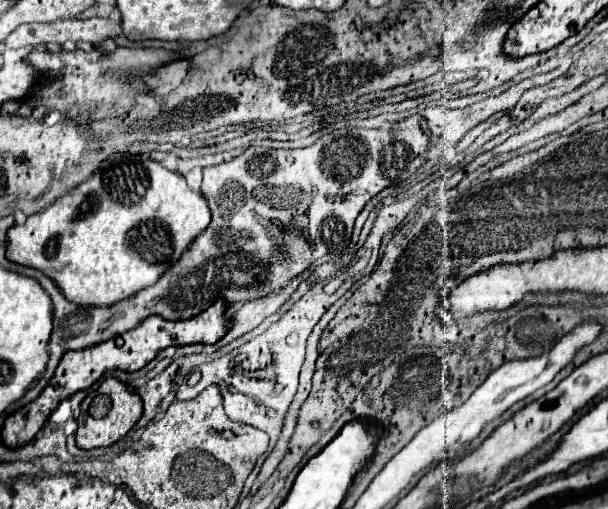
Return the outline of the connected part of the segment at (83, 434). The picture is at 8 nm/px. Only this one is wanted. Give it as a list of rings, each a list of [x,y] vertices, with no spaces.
[[[107,378],[101,382],[101,386],[91,392],[83,404],[81,414],[77,418],[77,446],[79,448],[99,448],[99,446],[111,446],[117,440],[121,440],[141,418],[143,402],[137,392],[133,392],[127,384],[119,382],[117,378]]]

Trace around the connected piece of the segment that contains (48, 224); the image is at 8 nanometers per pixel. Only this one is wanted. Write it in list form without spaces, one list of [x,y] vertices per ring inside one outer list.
[[[115,154],[73,192],[57,198],[45,210],[31,214],[25,224],[11,226],[7,232],[7,260],[37,268],[53,278],[69,302],[81,306],[109,306],[153,286],[209,222],[211,212],[207,200],[191,190],[179,172],[171,172],[143,154]]]

